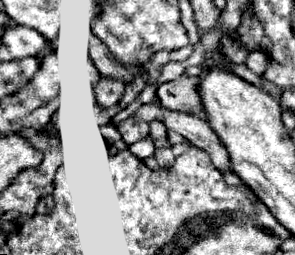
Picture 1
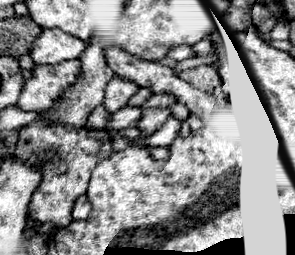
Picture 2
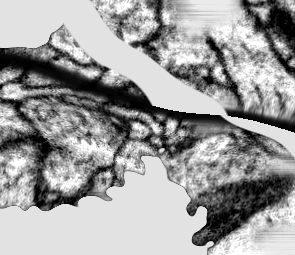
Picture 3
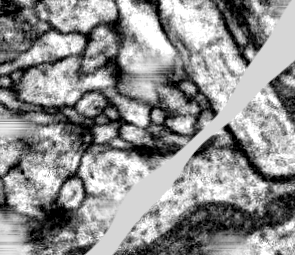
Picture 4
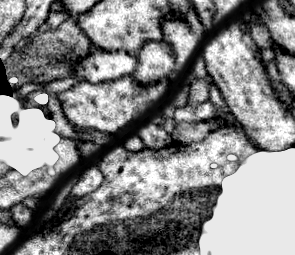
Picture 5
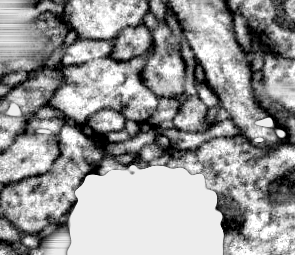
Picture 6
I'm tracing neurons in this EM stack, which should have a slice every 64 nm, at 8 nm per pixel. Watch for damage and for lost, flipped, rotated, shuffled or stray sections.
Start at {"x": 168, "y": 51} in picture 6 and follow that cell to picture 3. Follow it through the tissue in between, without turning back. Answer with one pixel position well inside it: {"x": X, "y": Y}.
{"x": 182, "y": 49}

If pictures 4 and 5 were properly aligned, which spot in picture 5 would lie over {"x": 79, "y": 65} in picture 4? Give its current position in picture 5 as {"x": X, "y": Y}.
{"x": 123, "y": 91}

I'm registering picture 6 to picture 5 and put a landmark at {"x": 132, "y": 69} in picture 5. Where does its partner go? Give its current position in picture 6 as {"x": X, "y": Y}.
{"x": 100, "y": 54}

